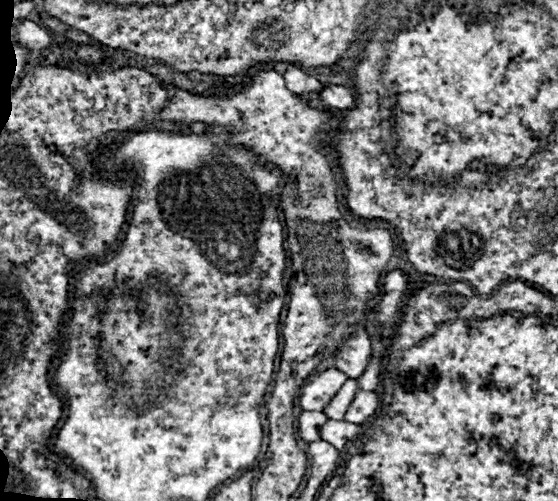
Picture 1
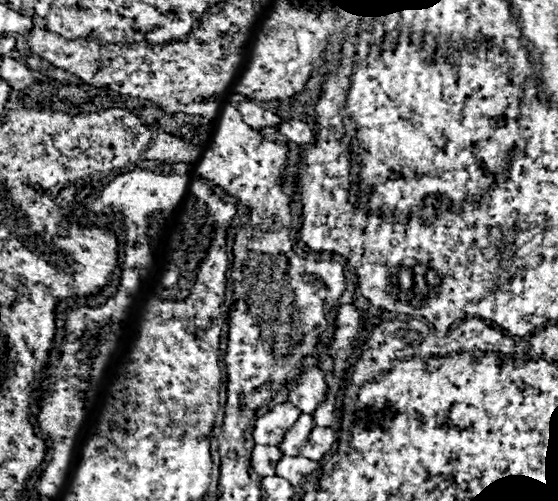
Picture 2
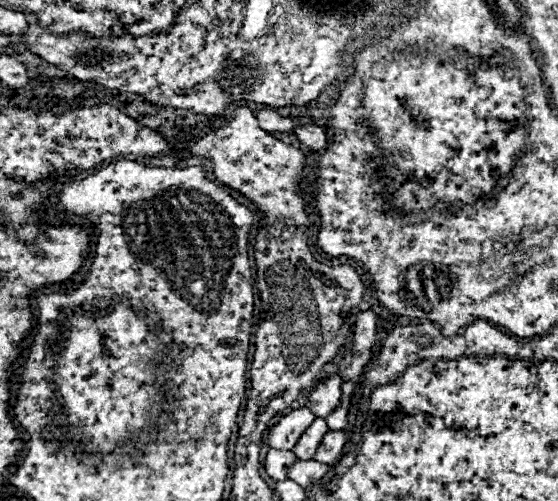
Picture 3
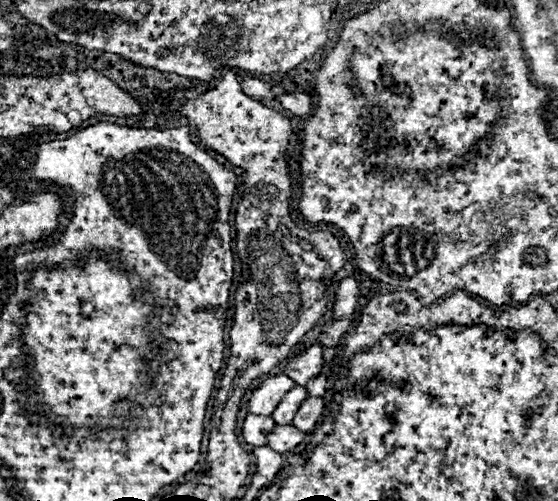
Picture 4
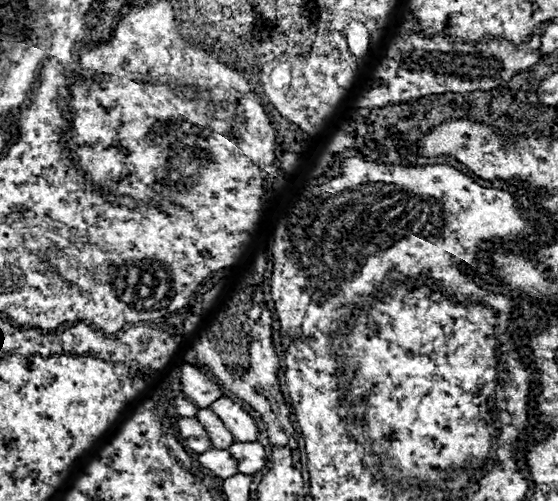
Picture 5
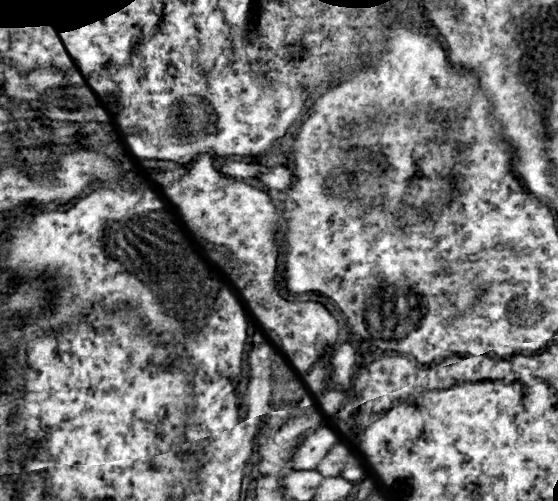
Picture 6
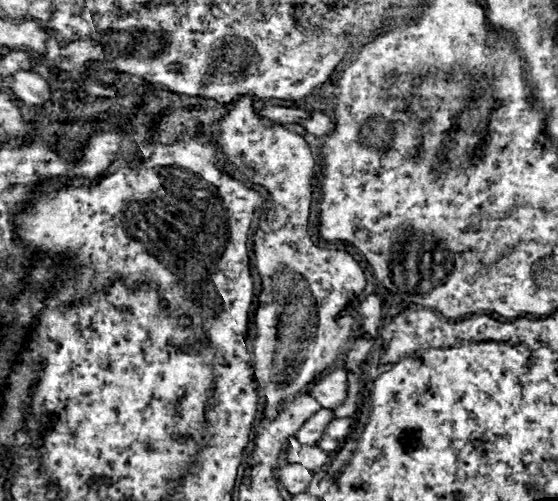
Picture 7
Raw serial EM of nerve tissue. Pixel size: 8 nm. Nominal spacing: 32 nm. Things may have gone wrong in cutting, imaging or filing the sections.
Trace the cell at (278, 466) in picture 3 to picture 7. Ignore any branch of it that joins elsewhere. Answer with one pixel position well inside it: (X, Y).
(296, 478)

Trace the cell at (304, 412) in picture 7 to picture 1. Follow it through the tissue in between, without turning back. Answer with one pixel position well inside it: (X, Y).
(317, 394)

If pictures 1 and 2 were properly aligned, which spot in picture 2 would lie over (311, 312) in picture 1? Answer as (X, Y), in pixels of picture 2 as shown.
(254, 342)

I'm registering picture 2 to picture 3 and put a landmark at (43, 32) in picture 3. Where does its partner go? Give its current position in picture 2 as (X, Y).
(53, 35)

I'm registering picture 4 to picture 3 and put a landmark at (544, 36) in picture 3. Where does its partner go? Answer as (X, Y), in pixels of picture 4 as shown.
(527, 6)

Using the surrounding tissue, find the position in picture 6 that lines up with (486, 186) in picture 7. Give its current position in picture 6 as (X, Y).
(453, 230)

